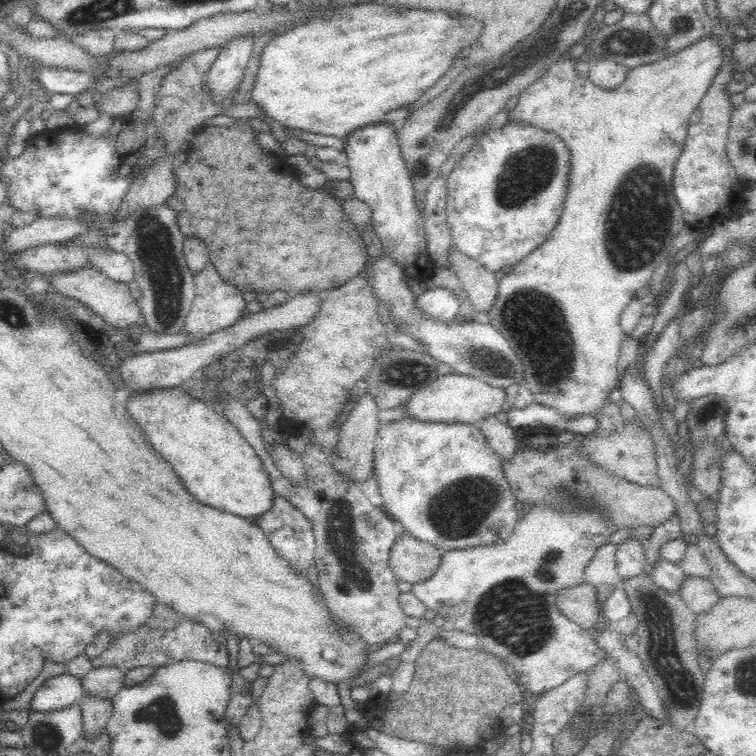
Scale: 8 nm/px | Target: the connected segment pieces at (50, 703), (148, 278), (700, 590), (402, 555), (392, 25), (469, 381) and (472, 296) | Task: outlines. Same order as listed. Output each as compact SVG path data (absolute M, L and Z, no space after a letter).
M72 673L56 675L46 680L35 692L31 702L32 711L51 711L78 703L84 695L82 678Z
M166 203L138 207L119 221L116 221L116 213L98 215L94 211L84 211L83 216L94 228L104 231L108 247L128 255L133 262L135 279L141 290L137 302L142 313L142 327L168 334L180 333L195 297L195 282L183 253L185 238L178 226L176 209Z
M686 576L677 593L695 614L708 612L721 597L708 577L699 576Z
M404 531L392 544L388 566L400 580L412 585L428 580L438 570L442 554L435 544L418 540Z
M362 3L358 6L340 7L334 10L331 15L325 17L316 17L310 19L302 25L294 26L294 28L279 35L276 34L266 46L263 48L260 57L258 72L251 90L250 100L258 103L266 115L278 120L285 128L295 128L313 132L314 134L326 134L328 136L337 136L339 139L346 140L348 134L352 134L356 128L364 128L368 124L376 124L378 122L388 122L394 124L394 121L407 119L410 116L409 106L412 106L425 90L432 88L442 76L446 76L446 72L450 70L450 66L454 64L454 60L464 54L464 48L472 46L472 42L476 42L482 34L484 23L478 17L452 18L450 14L442 12L442 10L409 10L408 8L397 8L396 6L387 6L386 4L368 4Z
M457 373L439 375L437 380L418 389L404 404L411 418L423 422L474 423L502 411L506 401L506 391L493 388L490 384Z
M454 246L450 248L448 260L448 266L458 275L474 313L488 313L496 300L499 273L488 272L479 262L458 252Z

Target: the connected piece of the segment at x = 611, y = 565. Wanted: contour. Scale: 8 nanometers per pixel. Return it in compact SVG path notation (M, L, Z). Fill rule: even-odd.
M608 542L603 544L584 568L586 583L594 585L594 589L598 591L598 613L601 616L603 602L621 583L616 564L616 546L617 544Z

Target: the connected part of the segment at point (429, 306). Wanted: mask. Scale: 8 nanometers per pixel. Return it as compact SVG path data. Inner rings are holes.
M444 287L417 289L416 305L432 319L450 322L458 318L461 305L458 295L454 291Z

